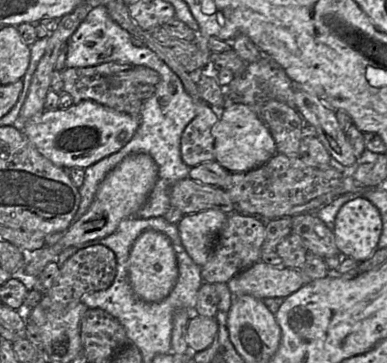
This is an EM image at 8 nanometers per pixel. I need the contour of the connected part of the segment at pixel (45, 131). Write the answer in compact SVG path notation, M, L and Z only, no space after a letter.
M83 100L67 109L44 111L26 121L23 134L36 149L61 168L87 168L118 152L131 141L140 125L140 118L116 111L92 100Z

